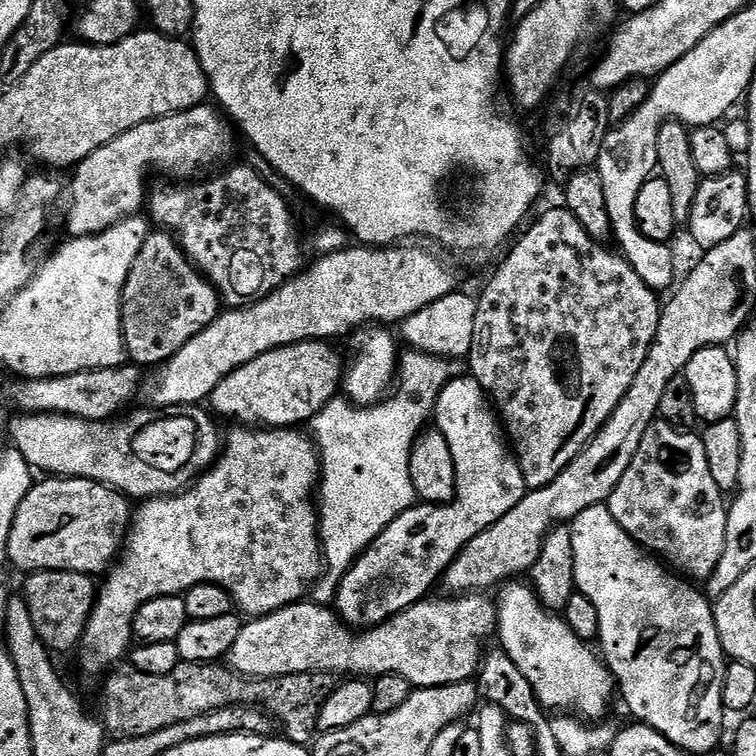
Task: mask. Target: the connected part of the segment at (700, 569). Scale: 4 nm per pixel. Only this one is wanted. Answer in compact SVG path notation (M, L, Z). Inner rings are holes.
M653 422L646 434L642 434L642 446L638 446L638 454L634 454L626 474L622 474L618 486L614 486L614 494L610 494L606 506L610 514L614 514L614 522L618 522L618 526L622 526L632 540L677 573L693 581L700 580L696 582L707 582L714 574L718 558L722 558L722 546L726 546L728 508L725 493L720 491L718 482L714 482L710 474L710 462L706 462L703 439L695 431Z

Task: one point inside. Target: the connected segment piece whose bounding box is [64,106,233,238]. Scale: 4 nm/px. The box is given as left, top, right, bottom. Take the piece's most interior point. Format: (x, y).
(109, 186)

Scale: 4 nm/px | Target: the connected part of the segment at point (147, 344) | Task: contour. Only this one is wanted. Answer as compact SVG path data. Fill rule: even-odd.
M163 230L149 231L122 290L120 317L128 360L144 370L163 366L194 334L210 326L221 311L220 293L189 260L175 235Z

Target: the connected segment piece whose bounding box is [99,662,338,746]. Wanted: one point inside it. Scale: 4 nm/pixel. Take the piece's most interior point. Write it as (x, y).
(134, 703)

